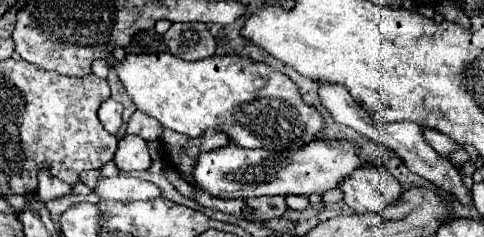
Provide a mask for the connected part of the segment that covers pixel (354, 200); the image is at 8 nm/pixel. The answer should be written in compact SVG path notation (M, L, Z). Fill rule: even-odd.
M368 165L350 175L340 185L344 203L356 213L384 213L388 205L402 197L400 183L384 167Z

